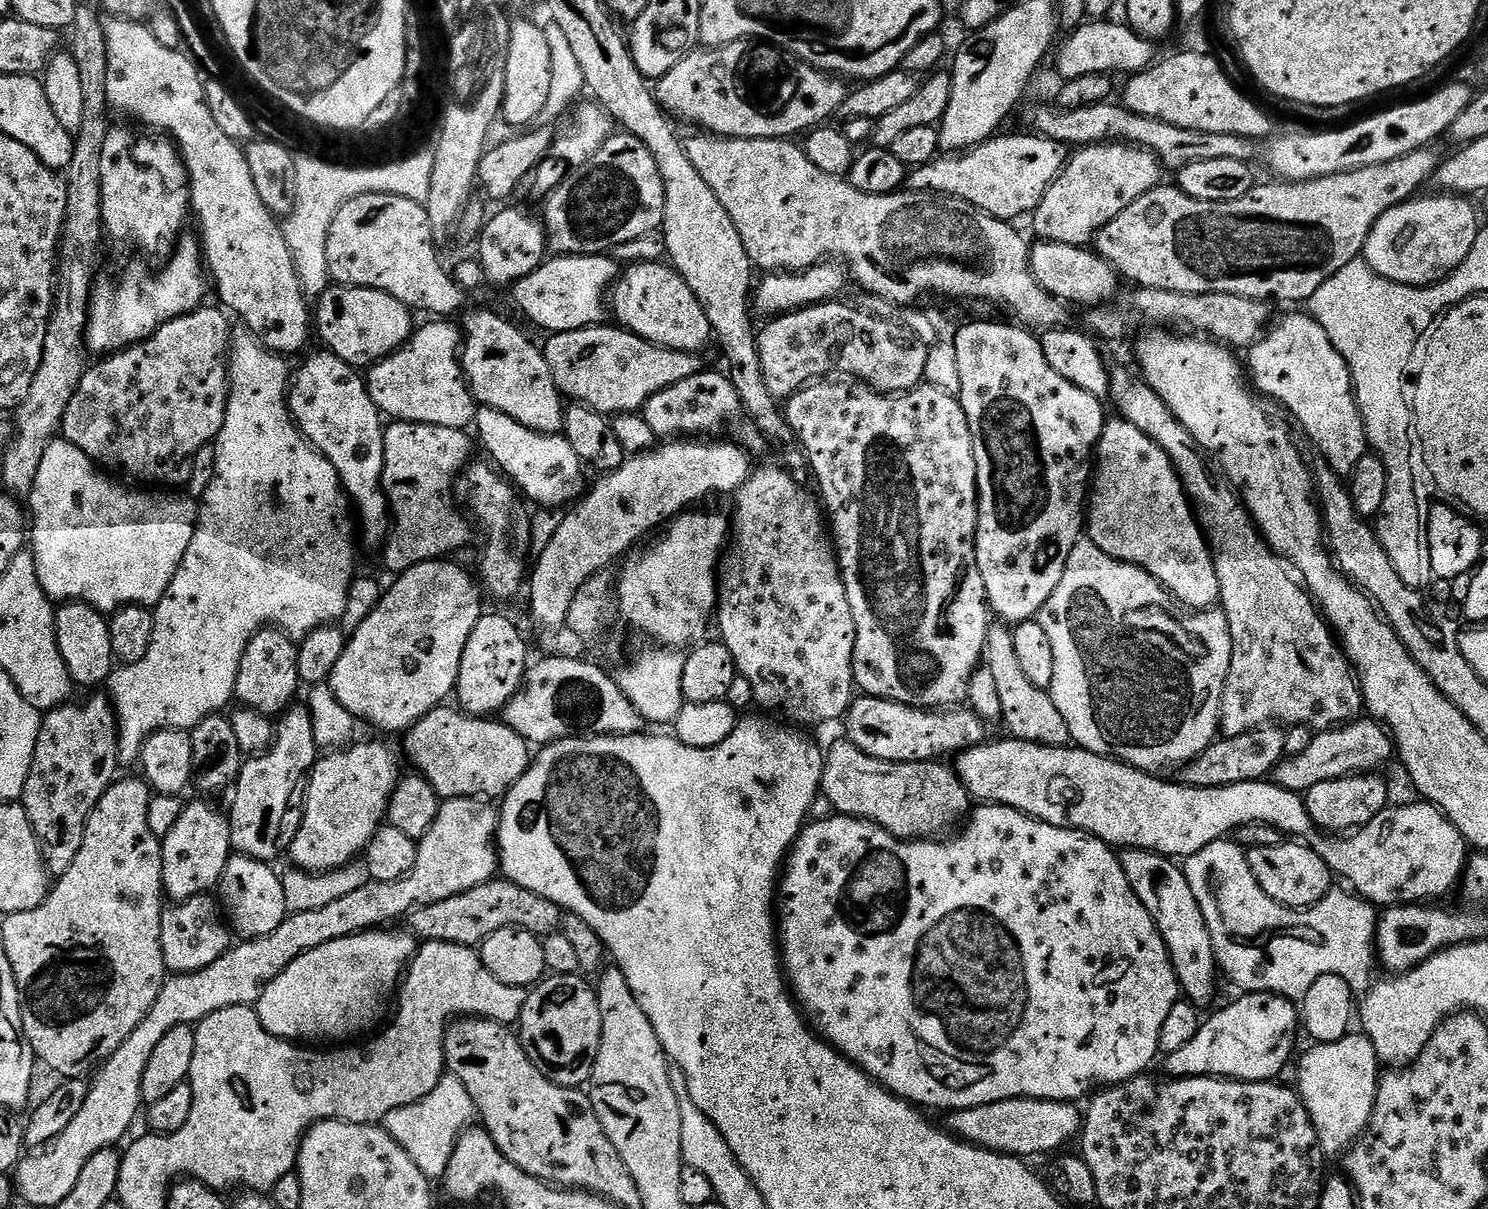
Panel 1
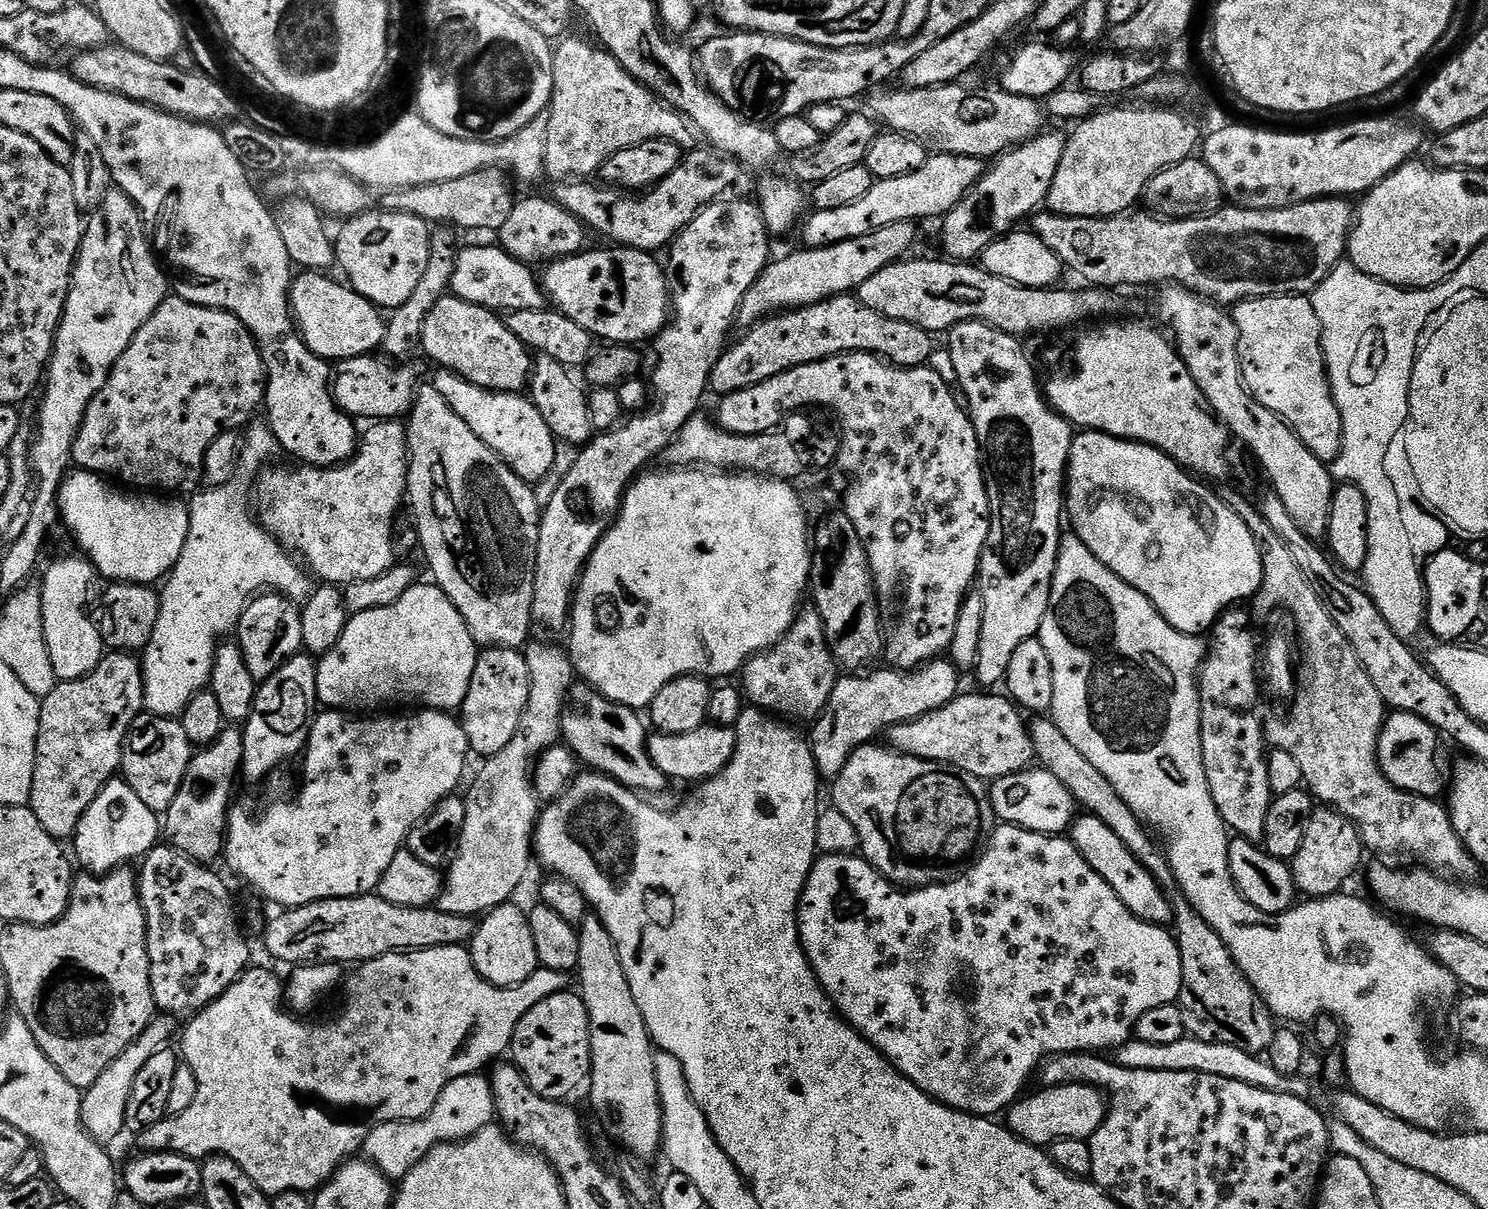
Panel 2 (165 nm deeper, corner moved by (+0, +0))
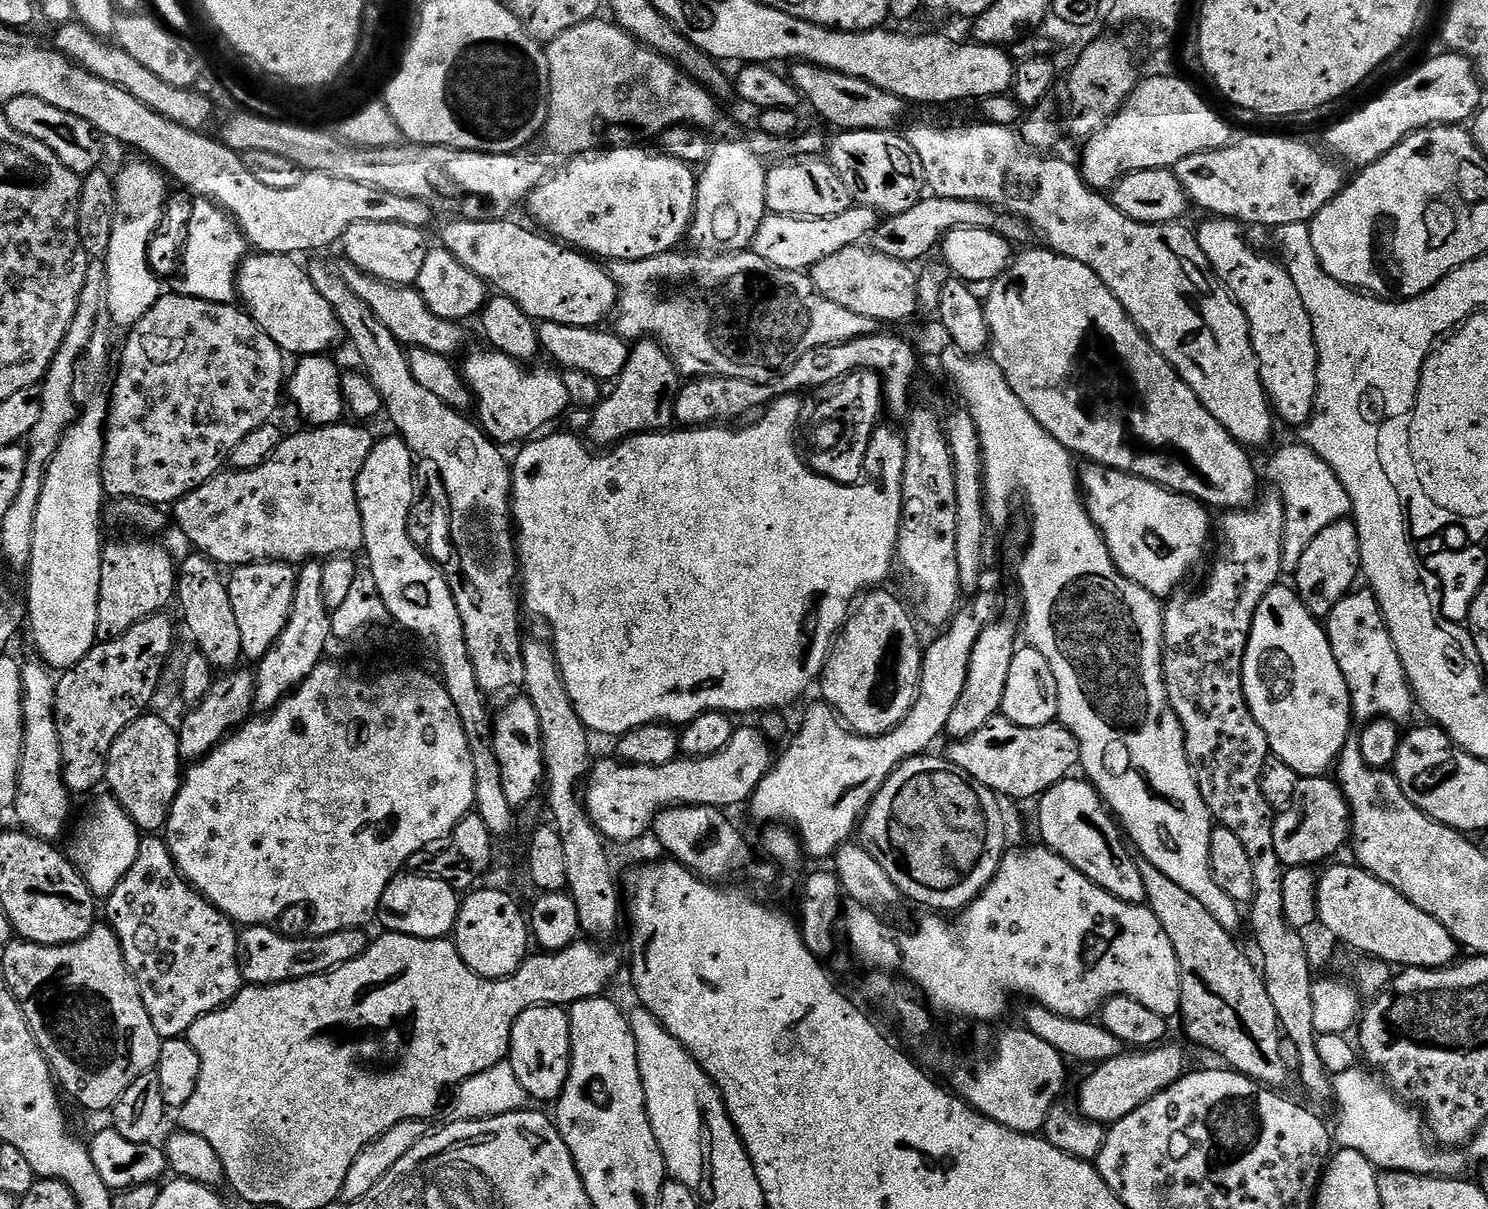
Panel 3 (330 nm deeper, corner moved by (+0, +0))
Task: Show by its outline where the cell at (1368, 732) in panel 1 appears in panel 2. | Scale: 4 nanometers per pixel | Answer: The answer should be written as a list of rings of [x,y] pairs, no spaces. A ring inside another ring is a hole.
[[[1389,711],[1376,751],[1382,774],[1386,774],[1394,787],[1419,796],[1439,797],[1446,784],[1445,777],[1444,780],[1440,777],[1440,742],[1442,736],[1439,732],[1415,713]]]

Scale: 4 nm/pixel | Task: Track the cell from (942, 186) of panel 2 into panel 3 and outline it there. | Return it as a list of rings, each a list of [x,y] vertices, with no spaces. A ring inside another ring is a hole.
[[[853,206],[843,214],[834,214],[834,218],[802,218],[801,216],[765,215],[762,226],[758,226],[758,234],[754,234],[751,251],[758,254],[770,266],[778,266],[782,270],[804,272],[811,270],[822,258],[830,258],[830,254],[838,254],[838,250],[854,248],[865,243],[864,240],[873,235],[878,223],[878,214],[869,208]]]

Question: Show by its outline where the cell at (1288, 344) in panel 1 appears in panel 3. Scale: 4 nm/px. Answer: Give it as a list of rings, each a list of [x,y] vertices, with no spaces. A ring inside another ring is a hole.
[[[1208,218],[1201,228],[1195,229],[1198,246],[1202,246],[1202,254],[1212,267],[1212,273],[1223,282],[1225,288],[1232,293],[1238,306],[1246,314],[1248,325],[1252,331],[1254,354],[1258,358],[1260,377],[1264,390],[1268,394],[1268,403],[1273,413],[1280,416],[1288,424],[1299,426],[1312,416],[1316,401],[1316,371],[1318,370],[1318,354],[1314,342],[1314,326],[1310,322],[1310,314],[1306,306],[1302,306],[1302,298],[1290,278],[1287,267],[1283,263],[1275,264],[1268,256],[1255,252],[1246,241],[1240,237],[1241,225],[1234,220],[1223,218]]]

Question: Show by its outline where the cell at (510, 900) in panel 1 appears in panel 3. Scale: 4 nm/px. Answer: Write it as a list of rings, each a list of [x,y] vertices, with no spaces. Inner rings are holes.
[[[253,924],[245,927],[238,935],[238,966],[240,967],[240,979],[245,985],[255,986],[257,984],[281,984],[282,982],[290,982],[291,980],[301,980],[302,978],[310,978],[311,976],[322,976],[329,972],[333,972],[338,966],[342,966],[346,962],[350,962],[354,958],[364,955],[365,948],[368,947],[370,940],[369,937],[364,937],[365,934],[359,928],[351,928],[350,930],[342,930],[334,934],[326,934],[325,936],[314,936],[305,934],[305,936],[283,936],[280,932],[275,932],[275,927],[265,926],[263,924]]]

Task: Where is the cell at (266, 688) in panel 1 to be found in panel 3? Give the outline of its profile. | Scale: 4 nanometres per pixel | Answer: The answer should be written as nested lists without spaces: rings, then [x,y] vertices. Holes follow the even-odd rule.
[[[249,562],[231,569],[232,576],[227,577],[230,606],[234,606],[234,615],[238,617],[238,630],[242,637],[243,659],[258,662],[278,642],[278,634],[286,630],[286,622],[290,618],[290,610],[294,606],[294,586],[297,569],[283,562]]]

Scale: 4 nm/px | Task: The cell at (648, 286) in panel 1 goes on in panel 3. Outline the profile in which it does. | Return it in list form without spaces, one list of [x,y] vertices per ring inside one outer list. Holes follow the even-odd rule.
[[[456,218],[453,221],[453,224],[446,225],[440,232],[439,243],[442,247],[450,254],[454,254],[454,258],[458,258],[458,262],[462,262],[466,270],[474,270],[474,274],[478,274],[478,278],[482,278],[485,284],[495,289],[499,295],[510,297],[534,321],[539,323],[552,321],[558,322],[559,325],[590,328],[605,323],[604,320],[615,313],[619,288],[611,273],[599,261],[578,250],[565,248],[547,235],[538,236],[522,225],[515,224],[515,219],[512,218],[502,220]]]

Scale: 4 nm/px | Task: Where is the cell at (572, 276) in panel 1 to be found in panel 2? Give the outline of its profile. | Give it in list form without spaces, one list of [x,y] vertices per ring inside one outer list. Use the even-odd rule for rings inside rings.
[[[480,244],[477,248],[461,247],[456,253],[455,260],[450,287],[451,295],[462,298],[474,306],[489,308],[497,314],[518,310],[538,310],[545,307],[546,295],[537,273],[521,260],[515,260],[503,248],[499,246],[491,248],[488,244]]]

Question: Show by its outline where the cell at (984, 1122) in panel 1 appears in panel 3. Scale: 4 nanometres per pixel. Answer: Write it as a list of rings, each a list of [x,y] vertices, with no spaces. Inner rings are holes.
[[[1171,1042],[1147,1050],[1128,1050],[1106,1062],[1095,1065],[1080,1086],[1078,1111],[1087,1120],[1111,1126],[1126,1114],[1134,1114],[1138,1106],[1150,1102],[1162,1090],[1169,1088],[1175,1080],[1185,1075],[1189,1067],[1184,1052]]]

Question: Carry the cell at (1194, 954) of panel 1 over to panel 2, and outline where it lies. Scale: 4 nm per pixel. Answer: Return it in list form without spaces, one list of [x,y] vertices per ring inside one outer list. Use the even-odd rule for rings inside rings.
[[[1091,814],[1077,815],[1070,829],[1070,839],[1082,854],[1082,858],[1090,862],[1092,869],[1102,874],[1102,878],[1106,878],[1110,890],[1114,890],[1114,894],[1118,894],[1118,898],[1122,898],[1125,906],[1133,909],[1140,919],[1161,926],[1173,923],[1172,901],[1169,893],[1161,888],[1154,874],[1150,874],[1150,870],[1146,870],[1142,862],[1134,854],[1130,854],[1126,846],[1122,846],[1122,838],[1118,838],[1118,834],[1114,834],[1114,830],[1106,826],[1106,822]]]

